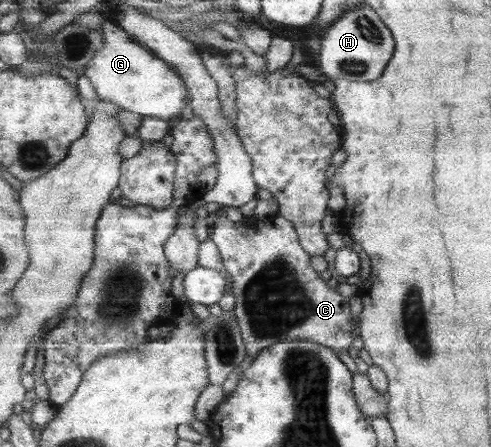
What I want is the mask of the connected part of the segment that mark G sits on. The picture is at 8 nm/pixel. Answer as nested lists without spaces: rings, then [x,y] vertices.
[[[107,20],[104,34],[107,45],[95,53],[86,73],[99,98],[141,115],[156,116],[172,123],[179,120],[192,100],[191,90],[182,74],[170,62],[131,37],[117,20]]]

